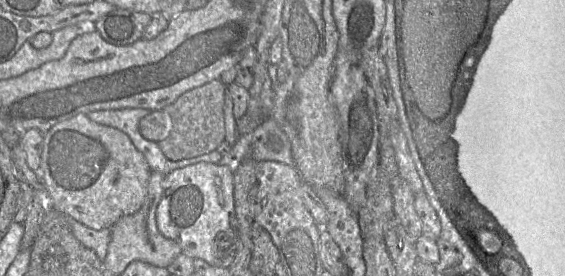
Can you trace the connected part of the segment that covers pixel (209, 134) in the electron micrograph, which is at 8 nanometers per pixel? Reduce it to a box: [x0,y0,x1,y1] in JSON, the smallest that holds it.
[157,79,226,161]

